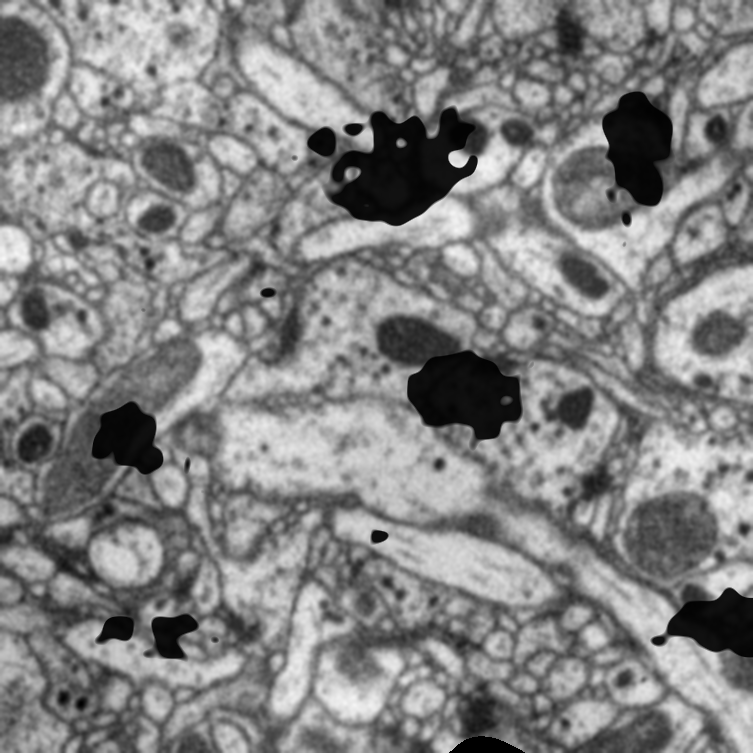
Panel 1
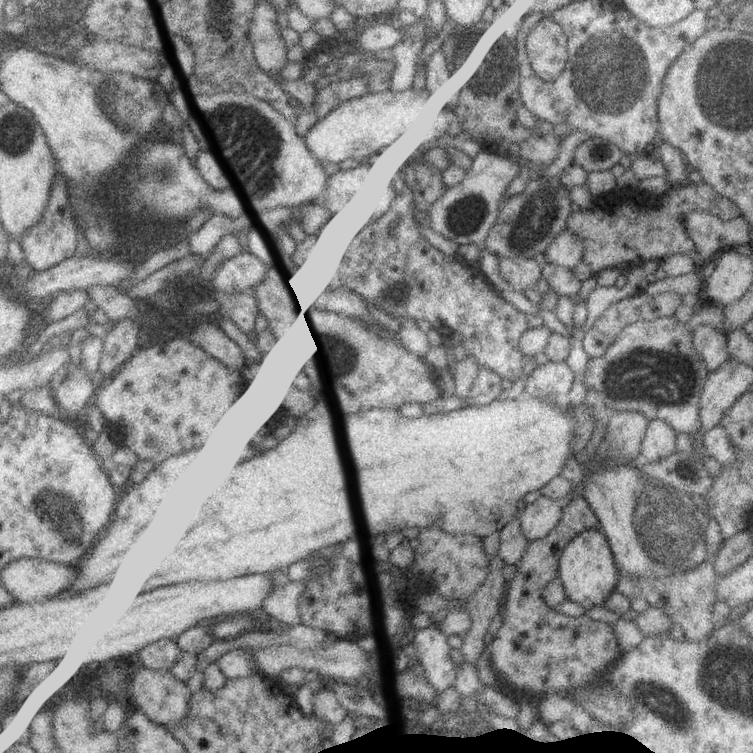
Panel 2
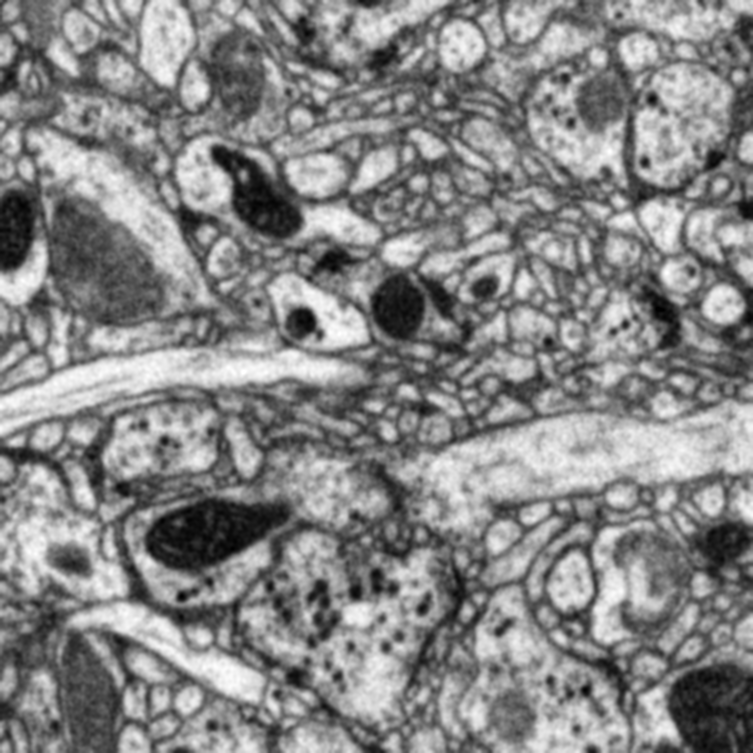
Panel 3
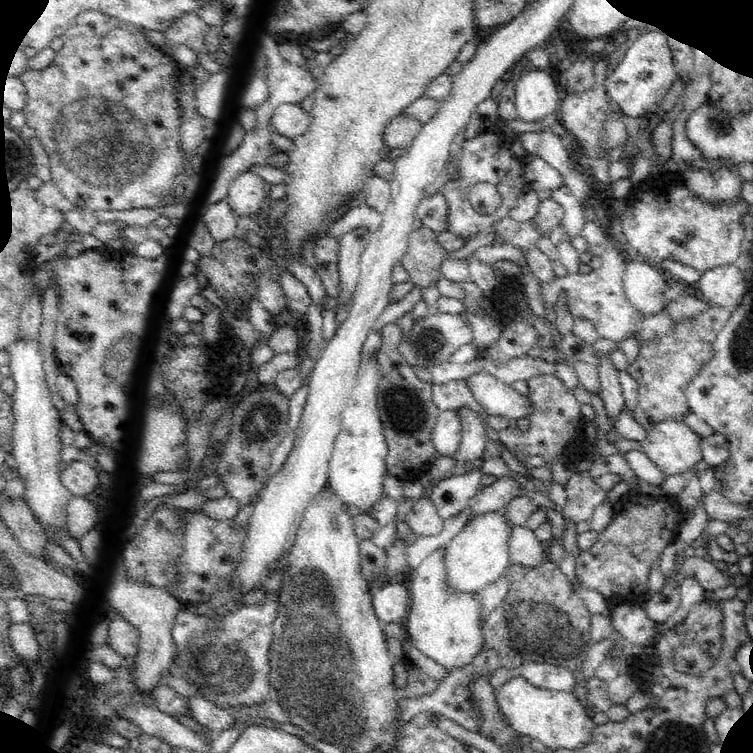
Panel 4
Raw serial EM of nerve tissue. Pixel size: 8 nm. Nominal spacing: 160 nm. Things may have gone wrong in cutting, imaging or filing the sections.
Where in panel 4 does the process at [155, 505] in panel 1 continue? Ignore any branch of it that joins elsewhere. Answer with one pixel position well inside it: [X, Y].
[102, 113]

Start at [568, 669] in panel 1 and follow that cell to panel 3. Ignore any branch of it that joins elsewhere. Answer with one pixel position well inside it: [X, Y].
[134, 747]

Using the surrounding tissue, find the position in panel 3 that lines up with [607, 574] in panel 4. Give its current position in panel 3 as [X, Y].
[318, 55]

